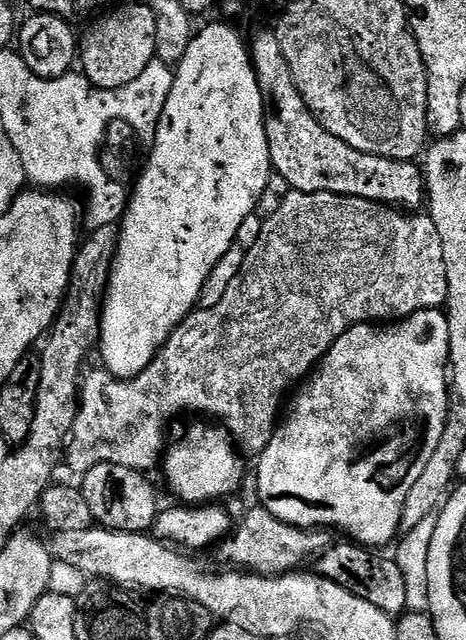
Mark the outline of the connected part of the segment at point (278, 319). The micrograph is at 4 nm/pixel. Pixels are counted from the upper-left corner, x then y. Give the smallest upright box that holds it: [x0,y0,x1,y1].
[67,190,449,477]

